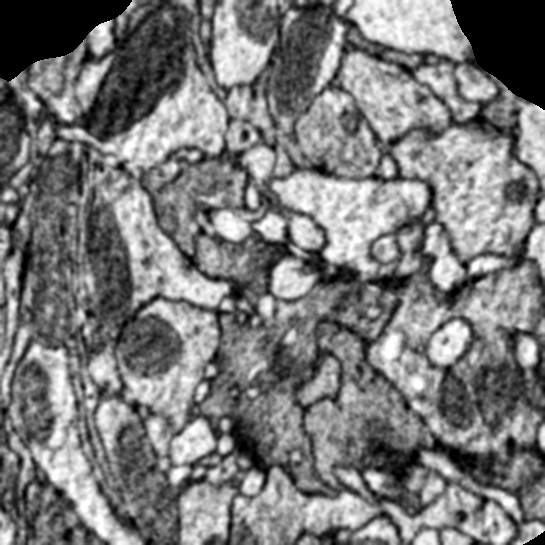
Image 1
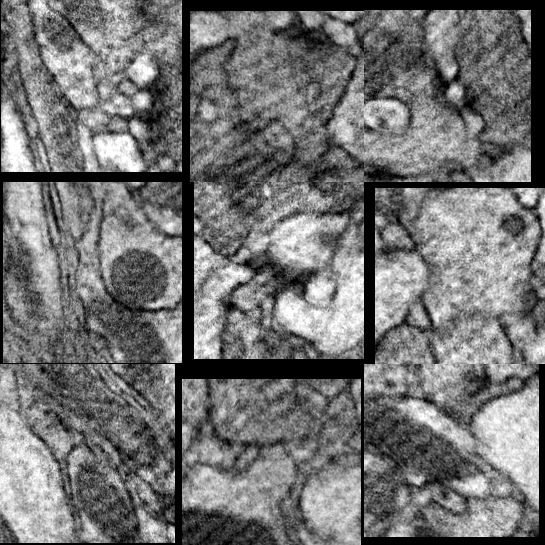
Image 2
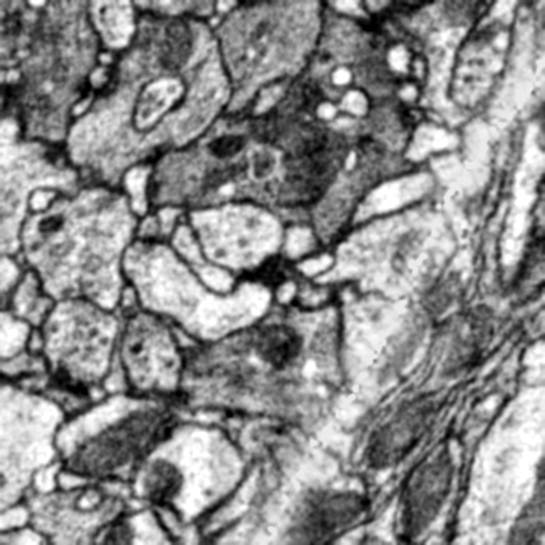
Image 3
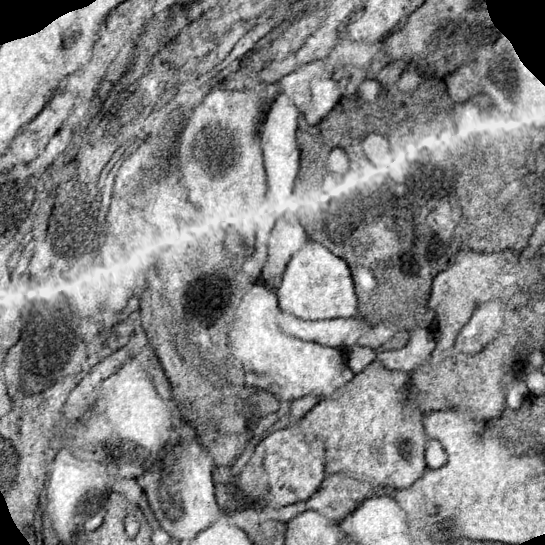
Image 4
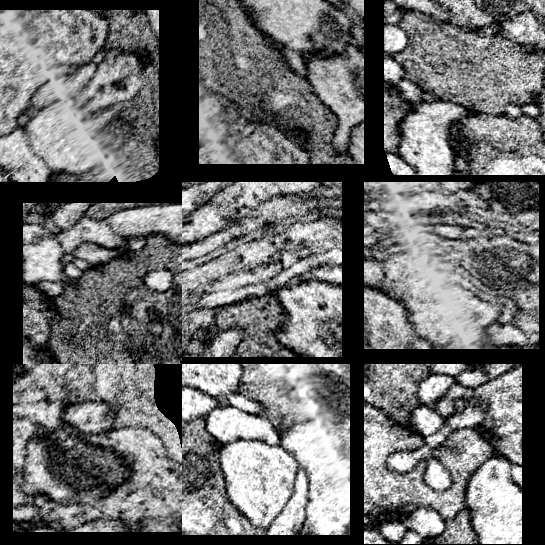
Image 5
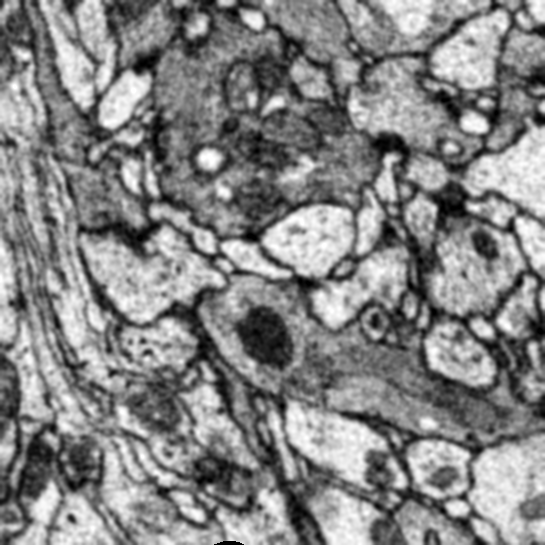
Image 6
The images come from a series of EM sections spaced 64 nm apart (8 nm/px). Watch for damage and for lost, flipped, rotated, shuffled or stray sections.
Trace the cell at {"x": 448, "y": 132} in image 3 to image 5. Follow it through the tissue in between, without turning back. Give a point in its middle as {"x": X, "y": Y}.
{"x": 89, "y": 251}

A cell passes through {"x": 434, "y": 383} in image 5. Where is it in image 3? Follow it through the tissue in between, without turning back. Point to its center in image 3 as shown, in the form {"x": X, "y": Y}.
{"x": 166, "y": 216}

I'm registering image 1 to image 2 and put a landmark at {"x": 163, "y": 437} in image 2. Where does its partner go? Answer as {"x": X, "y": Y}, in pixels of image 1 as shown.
{"x": 90, "y": 170}

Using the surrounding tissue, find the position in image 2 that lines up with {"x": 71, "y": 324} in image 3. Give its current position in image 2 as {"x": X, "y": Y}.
{"x": 479, "y": 337}

